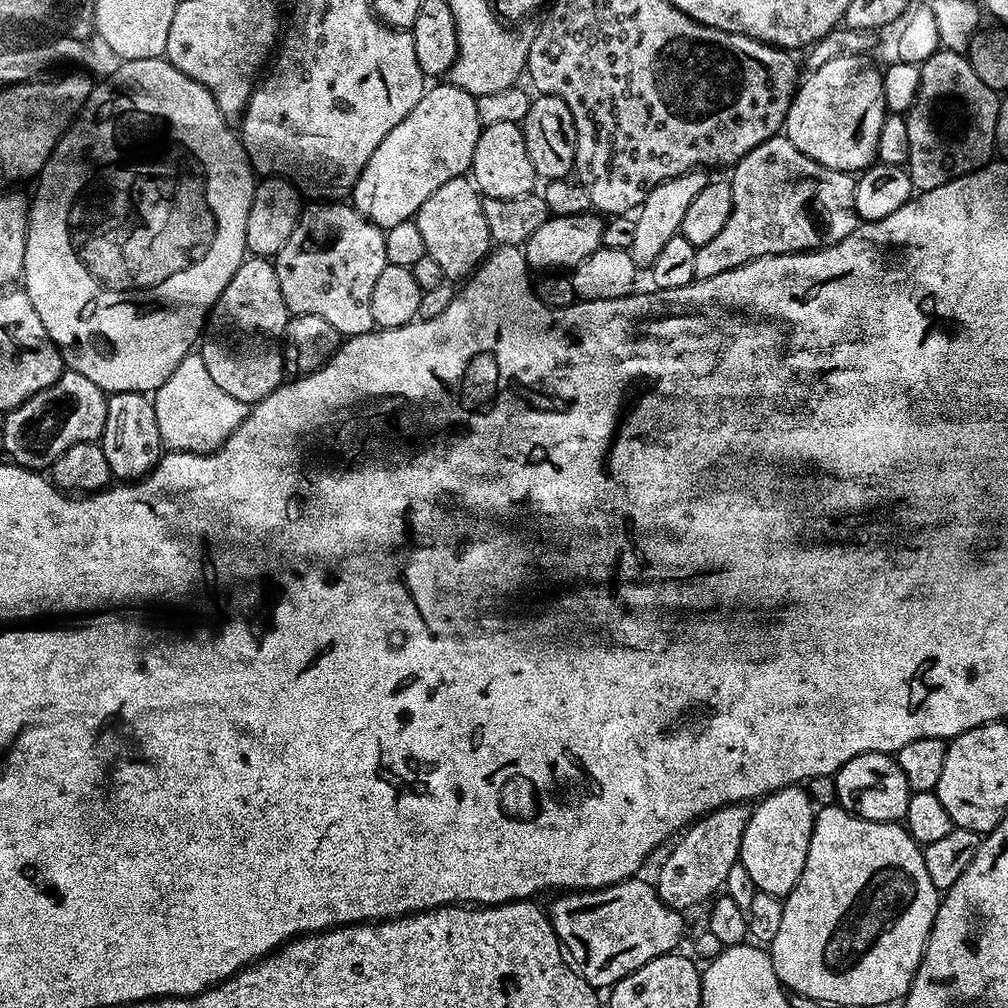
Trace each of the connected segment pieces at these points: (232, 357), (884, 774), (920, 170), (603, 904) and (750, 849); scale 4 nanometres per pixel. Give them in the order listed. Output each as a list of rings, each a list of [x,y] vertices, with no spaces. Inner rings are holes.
[[[262,256],[244,259],[242,266],[238,266],[234,278],[230,278],[226,290],[222,290],[218,302],[212,307],[206,324],[206,335],[198,348],[198,354],[202,362],[206,362],[206,370],[210,370],[210,378],[214,378],[215,384],[222,386],[226,394],[238,398],[238,402],[251,406],[285,383],[281,345],[271,344],[260,336],[283,337],[289,315],[282,290],[278,286],[275,263]],[[232,328],[237,328],[242,335],[248,336],[233,348]],[[255,332],[260,336],[252,336]]]
[[[867,752],[850,758],[835,774],[836,804],[864,820],[873,820],[883,824],[895,824],[903,821],[906,806],[910,802],[913,790],[902,774],[895,755],[886,752]]]
[[[937,50],[934,54],[930,54],[930,58],[926,58],[924,63],[920,65],[920,85],[918,86],[916,101],[912,103],[912,108],[906,113],[908,129],[910,130],[910,158],[908,159],[906,167],[913,189],[915,189],[917,193],[934,190],[934,186],[942,186],[946,182],[950,182],[959,176],[977,172],[979,168],[983,168],[985,164],[989,163],[996,152],[996,127],[998,126],[999,109],[1000,96],[990,86],[986,86],[986,82],[982,82],[982,78],[978,78],[978,74],[974,74],[972,64],[965,53]]]
[[[635,876],[630,879],[622,881],[620,884],[611,884],[609,887],[594,888],[594,889],[581,889],[570,890],[561,893],[561,896],[550,907],[550,919],[552,922],[552,928],[555,930],[555,934],[559,937],[563,949],[567,952],[573,967],[576,969],[580,976],[583,977],[585,982],[592,988],[597,990],[606,990],[612,987],[622,979],[622,977],[629,976],[636,969],[640,969],[646,962],[652,960],[656,956],[664,956],[668,952],[673,952],[678,948],[678,944],[681,942],[684,932],[686,930],[686,922],[683,918],[685,916],[679,909],[670,908],[666,906],[664,902],[657,896],[656,887],[651,881],[644,881],[640,876]]]
[[[800,786],[779,788],[752,808],[750,822],[746,822],[746,834],[742,834],[739,861],[753,878],[757,893],[783,898],[794,890],[802,874],[802,866],[806,866],[816,813],[813,800]]]

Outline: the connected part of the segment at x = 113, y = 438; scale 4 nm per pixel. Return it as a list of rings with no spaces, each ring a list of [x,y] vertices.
[[[142,392],[111,393],[106,406],[106,430],[98,443],[117,481],[135,482],[147,476],[162,455],[158,418],[154,418],[151,399]]]

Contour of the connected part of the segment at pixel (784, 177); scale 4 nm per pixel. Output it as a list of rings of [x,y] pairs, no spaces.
[[[783,134],[772,136],[762,146],[754,146],[750,154],[736,161],[731,172],[734,206],[722,231],[706,246],[697,248],[694,258],[697,280],[726,274],[726,270],[758,258],[829,248],[856,229],[856,176],[814,162]]]

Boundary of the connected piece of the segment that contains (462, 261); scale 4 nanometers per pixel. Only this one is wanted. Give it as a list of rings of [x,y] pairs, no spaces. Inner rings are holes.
[[[464,176],[438,186],[438,190],[422,202],[414,219],[418,231],[422,233],[425,253],[442,266],[445,277],[452,282],[471,276],[480,267],[493,243],[490,226],[486,226],[483,199],[475,183]]]

